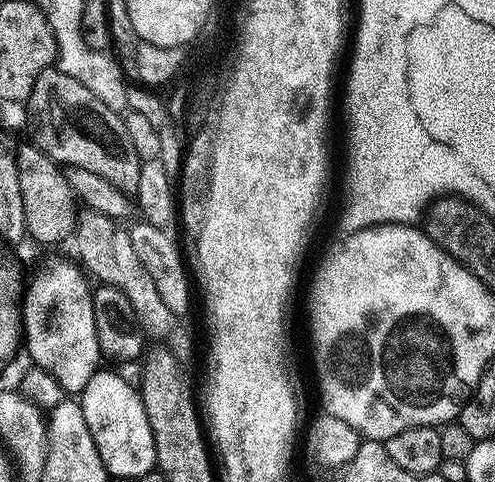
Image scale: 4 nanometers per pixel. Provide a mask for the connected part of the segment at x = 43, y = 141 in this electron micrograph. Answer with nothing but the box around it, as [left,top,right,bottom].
[26,66,141,194]

